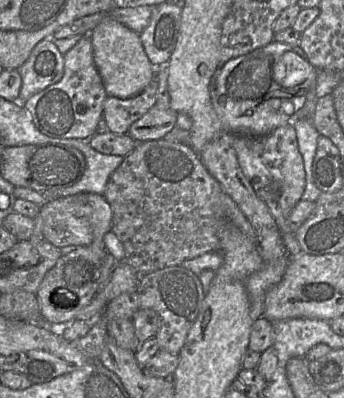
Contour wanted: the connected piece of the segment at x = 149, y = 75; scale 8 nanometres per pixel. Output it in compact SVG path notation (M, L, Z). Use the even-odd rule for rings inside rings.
M106 18L91 32L93 58L107 96L126 99L141 93L155 77L156 70L144 51L140 34L122 23Z

